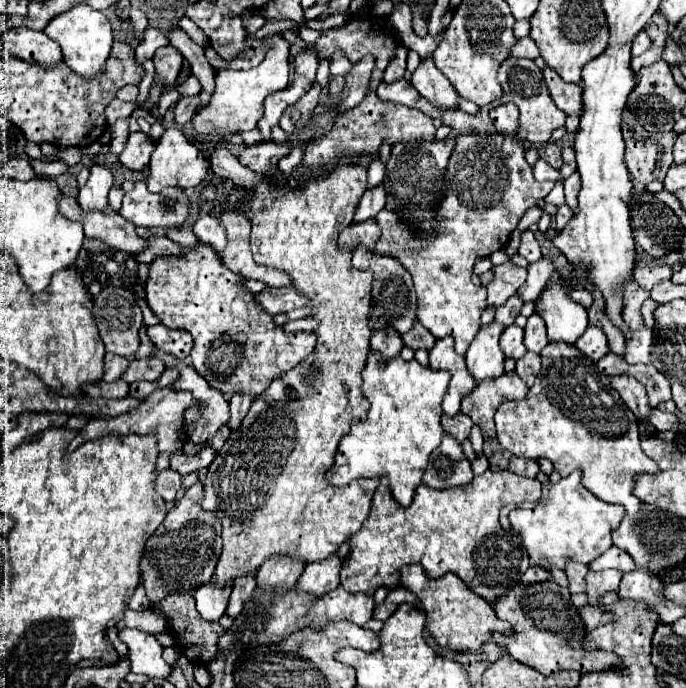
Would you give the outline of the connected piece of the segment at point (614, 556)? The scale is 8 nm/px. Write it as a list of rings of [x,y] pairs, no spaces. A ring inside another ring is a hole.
[[[612,546],[610,550],[606,550],[600,558],[596,558],[590,568],[592,570],[606,570],[606,568],[616,568],[620,572],[630,572],[634,570],[634,560],[630,558],[630,554],[626,554],[624,550],[620,550],[618,546]]]

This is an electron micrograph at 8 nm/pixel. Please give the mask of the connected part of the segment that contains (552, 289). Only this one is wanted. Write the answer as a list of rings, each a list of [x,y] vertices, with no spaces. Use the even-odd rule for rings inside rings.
[[[562,278],[550,284],[536,300],[536,312],[546,322],[550,342],[574,344],[588,326],[586,308],[570,298],[572,290],[572,278]]]

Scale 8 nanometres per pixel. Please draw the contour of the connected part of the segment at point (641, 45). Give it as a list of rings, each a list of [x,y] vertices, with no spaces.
[[[642,30],[638,36],[636,36],[636,40],[634,40],[634,44],[632,44],[632,56],[640,56],[644,50],[648,50],[650,48],[650,38],[648,38],[648,34]]]

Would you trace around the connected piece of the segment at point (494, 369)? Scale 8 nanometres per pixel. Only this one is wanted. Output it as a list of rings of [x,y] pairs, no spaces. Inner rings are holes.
[[[490,322],[480,328],[466,352],[466,364],[476,382],[498,378],[504,374],[504,352],[498,344],[504,326]]]

